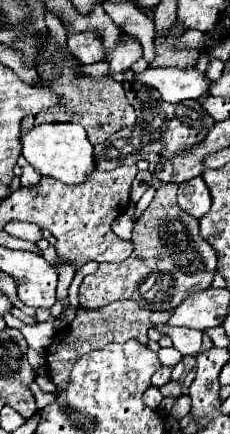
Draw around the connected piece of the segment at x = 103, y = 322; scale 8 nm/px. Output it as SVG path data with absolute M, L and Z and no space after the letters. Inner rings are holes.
M115 301L109 303L103 309L97 311L89 311L89 309L81 309L77 311L77 317L71 325L67 325L63 331L59 331L53 339L53 343L47 347L49 353L49 373L51 379L57 387L65 387L69 381L69 373L73 363L93 351L93 349L101 349L107 343L125 343L129 339L137 339L141 343L147 343L147 329L151 323L165 323L169 319L169 311L167 313L153 313L153 311L145 311L141 309L135 301Z

